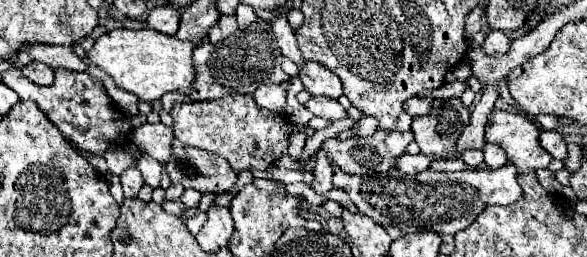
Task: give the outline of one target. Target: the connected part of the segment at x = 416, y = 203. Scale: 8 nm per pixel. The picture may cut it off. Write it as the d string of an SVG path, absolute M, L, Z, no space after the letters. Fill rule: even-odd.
M505 164L497 170L467 170L467 172L435 172L427 170L417 176L409 176L401 170L389 170L387 174L351 176L335 170L333 184L345 188L351 202L359 212L367 214L381 226L395 226L403 232L437 232L457 234L465 230L487 204L513 204L523 196L517 184L517 168Z

